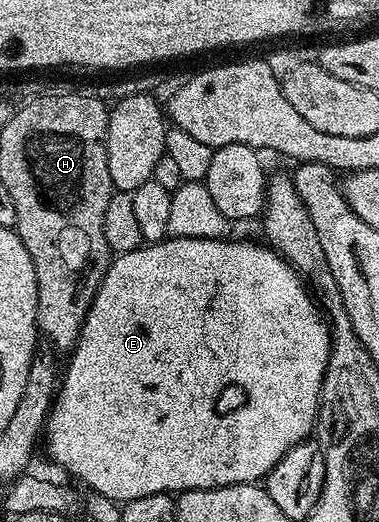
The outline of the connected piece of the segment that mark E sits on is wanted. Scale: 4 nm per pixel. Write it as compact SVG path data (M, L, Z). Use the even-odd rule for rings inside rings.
M166 237L159 242L143 244L137 250L132 250L126 254L116 255L110 261L109 270L103 276L99 284L97 294L93 298L91 308L85 317L85 323L81 329L81 334L77 337L77 343L74 344L71 353L68 355L69 367L64 367L63 373L59 378L59 385L55 391L55 397L51 403L49 417L45 420L45 429L43 431L44 445L49 445L49 454L70 474L73 478L78 478L83 485L92 493L102 494L111 499L112 502L124 504L131 500L139 500L143 496L152 494L169 494L170 492L180 492L182 490L210 490L220 486L238 486L240 482L257 484L264 479L265 475L283 460L283 456L292 448L298 446L300 442L306 441L314 433L315 423L317 420L317 408L321 400L321 385L325 379L325 369L327 369L327 360L329 359L329 343L331 341L331 331L319 309L308 285L306 279L298 274L276 250L268 245L260 246L257 242L229 242L225 238L170 238ZM228 386L238 386L245 393L245 403L238 410L233 410L230 414L220 414L217 411L217 397L224 392Z

